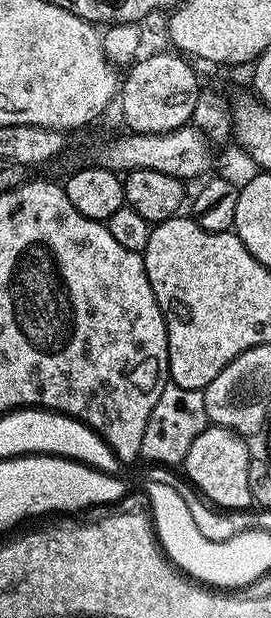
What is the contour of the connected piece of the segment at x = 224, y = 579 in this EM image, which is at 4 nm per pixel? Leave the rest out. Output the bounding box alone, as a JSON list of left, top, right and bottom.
[145,481,253,590]

